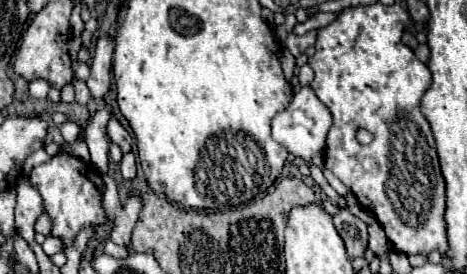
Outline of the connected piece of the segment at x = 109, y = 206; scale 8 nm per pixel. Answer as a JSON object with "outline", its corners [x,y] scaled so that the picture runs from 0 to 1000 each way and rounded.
{"outline":[[[221,639],[221,763],[242,814],[238,836],[238,880],[251,894],[276,894],[276,865],[285,843],[285,821],[302,777],[306,726],[298,697],[281,697],[268,748],[259,748],[246,661],[233,639]]]}

